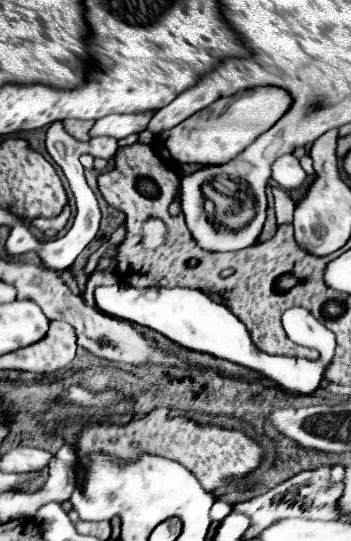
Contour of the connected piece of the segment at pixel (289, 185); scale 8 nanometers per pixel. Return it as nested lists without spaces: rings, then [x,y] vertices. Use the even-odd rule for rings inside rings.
[[[283,155],[273,163],[273,179],[283,189],[297,189],[305,181],[305,171],[301,169],[295,155]]]

